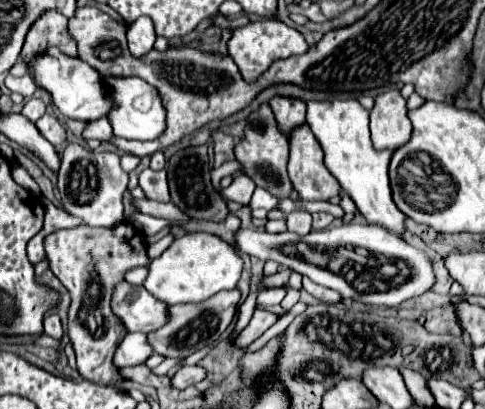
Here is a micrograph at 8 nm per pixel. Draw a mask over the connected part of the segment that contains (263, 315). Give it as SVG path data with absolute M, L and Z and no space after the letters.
M254 310L254 316L250 320L250 324L240 332L240 336L236 338L236 348L244 348L250 342L254 342L262 332L266 332L270 326L274 326L278 320L278 314L268 312L268 310Z

